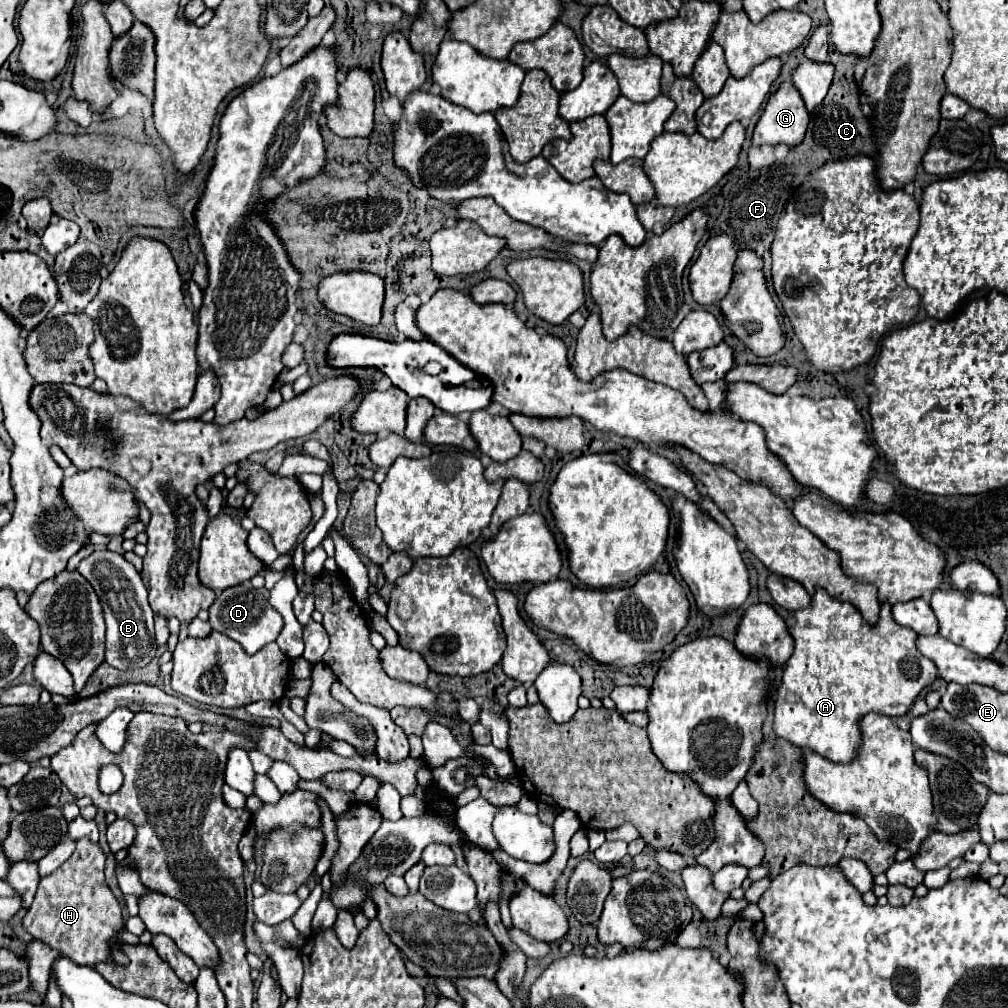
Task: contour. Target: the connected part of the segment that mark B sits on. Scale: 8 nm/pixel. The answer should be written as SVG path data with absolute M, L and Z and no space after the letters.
M94 551L86 561L80 561L78 571L94 587L106 619L106 661L116 669L140 669L156 655L154 619L148 605L146 587L140 573L124 555L114 551Z

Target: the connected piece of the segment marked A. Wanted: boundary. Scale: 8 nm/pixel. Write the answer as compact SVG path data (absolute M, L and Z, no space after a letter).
M818 589L812 597L812 605L796 611L794 617L796 625L790 627L794 637L794 653L786 663L782 683L774 695L772 723L774 735L790 741L792 745L820 753L822 757L836 763L850 763L856 759L862 745L860 721L866 713L874 711L886 717L904 715L912 707L918 693L938 679L936 665L916 647L918 635L894 621L890 605L880 607L878 625L872 627L864 621L854 605L840 603L824 589Z

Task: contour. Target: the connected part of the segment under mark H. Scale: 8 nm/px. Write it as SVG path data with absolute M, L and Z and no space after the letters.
M80 839L76 843L76 851L72 853L72 857L62 863L54 873L46 875L40 879L34 903L30 905L30 909L24 915L24 929L38 941L50 945L52 949L60 951L64 957L72 959L76 965L88 965L88 967L96 967L102 961L112 959L116 965L128 965L130 959L126 957L126 953L122 951L122 941L118 939L120 933L124 931L124 921L122 921L122 905L118 903L118 899L114 897L114 893L110 891L110 887L106 885L104 879L104 853L98 847L98 843L90 843L88 839Z

